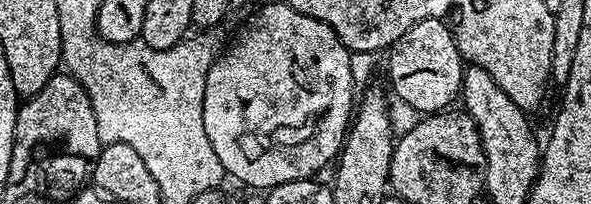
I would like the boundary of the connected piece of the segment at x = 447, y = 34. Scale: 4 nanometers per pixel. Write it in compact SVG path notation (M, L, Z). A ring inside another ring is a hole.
M442 19L420 21L404 33L394 46L389 48L390 87L395 96L420 113L441 113L459 98L462 90L464 60L456 49L449 26Z

